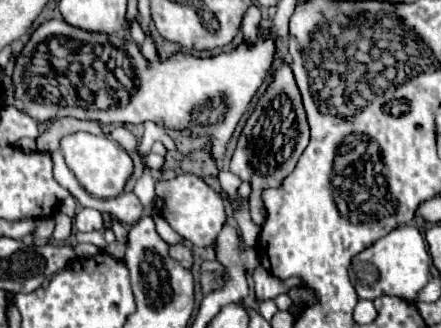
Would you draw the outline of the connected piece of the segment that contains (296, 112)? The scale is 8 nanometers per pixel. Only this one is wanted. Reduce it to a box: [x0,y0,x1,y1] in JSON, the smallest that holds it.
[234,62,310,226]

